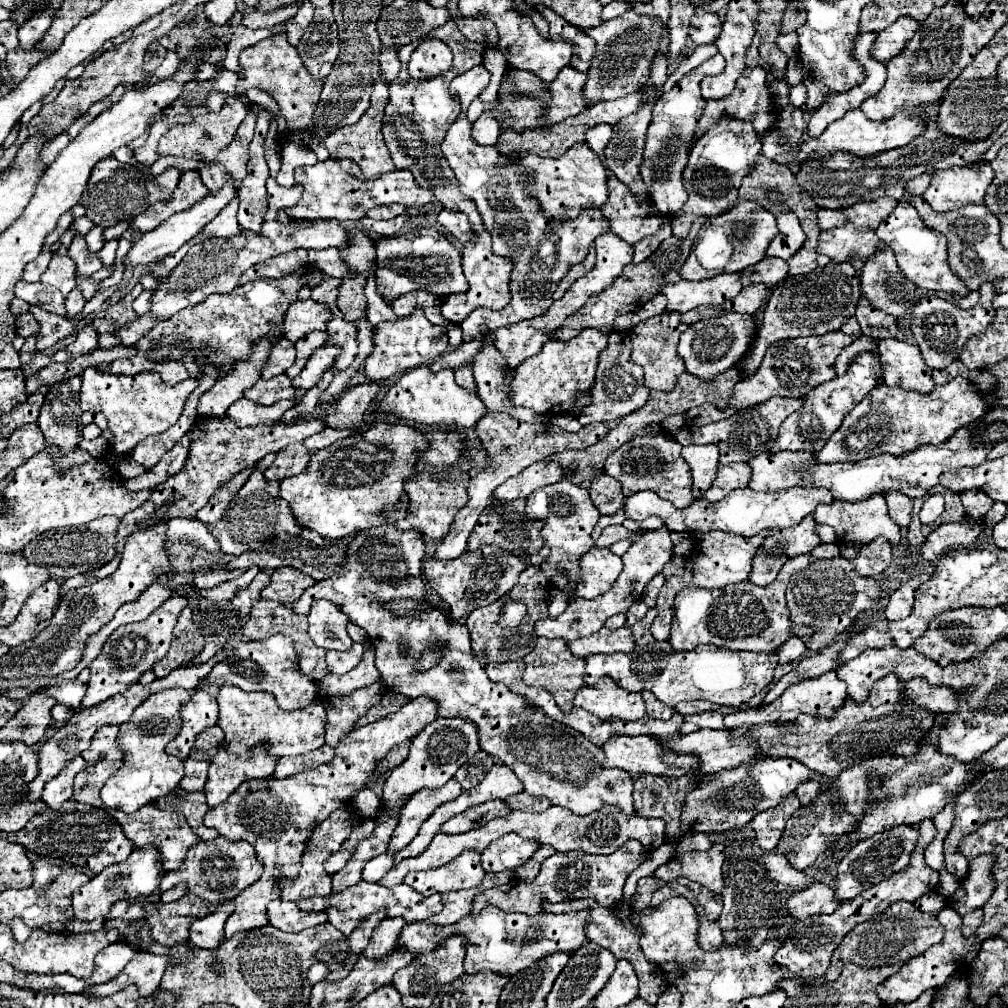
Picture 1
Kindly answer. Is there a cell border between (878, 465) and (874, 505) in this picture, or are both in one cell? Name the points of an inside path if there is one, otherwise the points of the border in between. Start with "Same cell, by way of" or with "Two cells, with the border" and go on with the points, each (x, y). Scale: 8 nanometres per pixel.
Two cells, with the border (834, 500), (853, 503), (860, 502), (861, 500), (866, 500), (867, 498), (869, 498), (869, 496), (872, 495), (884, 495)

